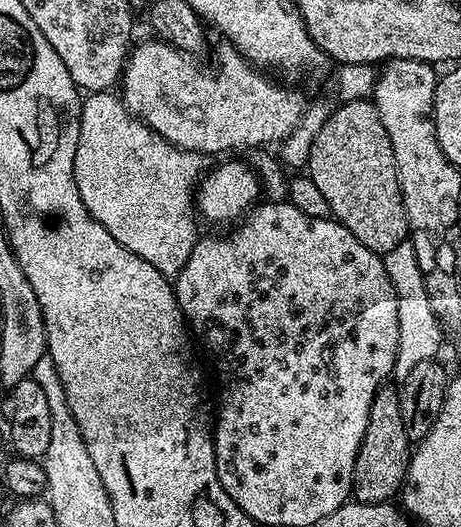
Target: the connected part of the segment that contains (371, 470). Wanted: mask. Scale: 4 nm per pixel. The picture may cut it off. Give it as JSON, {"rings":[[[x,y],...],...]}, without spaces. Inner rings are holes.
{"rings":[[[385,384],[374,396],[374,404],[370,406],[370,420],[366,424],[366,436],[362,436],[362,444],[358,452],[358,460],[354,464],[352,477],[352,494],[358,502],[392,502],[399,495],[404,477],[408,471],[410,457],[410,439],[406,436],[406,424],[402,416],[399,389],[392,384]]]}

